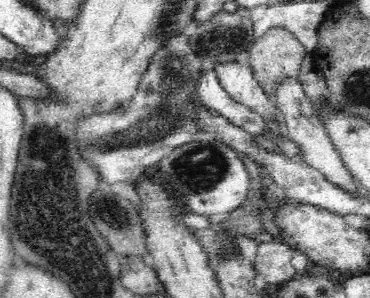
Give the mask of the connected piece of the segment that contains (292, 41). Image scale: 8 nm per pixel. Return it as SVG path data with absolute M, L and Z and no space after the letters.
M286 25L269 26L268 30L251 44L248 52L250 54L248 64L251 66L256 77L259 78L264 89L270 94L273 94L271 86L276 79L279 79L282 75L298 74L302 60L309 53L306 45L300 39L300 35L296 31L292 31L290 27L286 27Z

